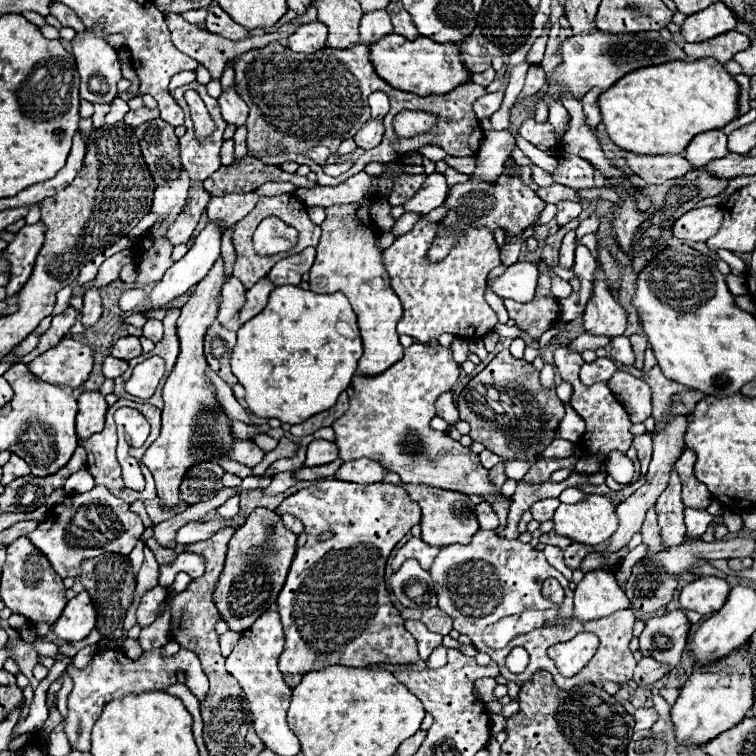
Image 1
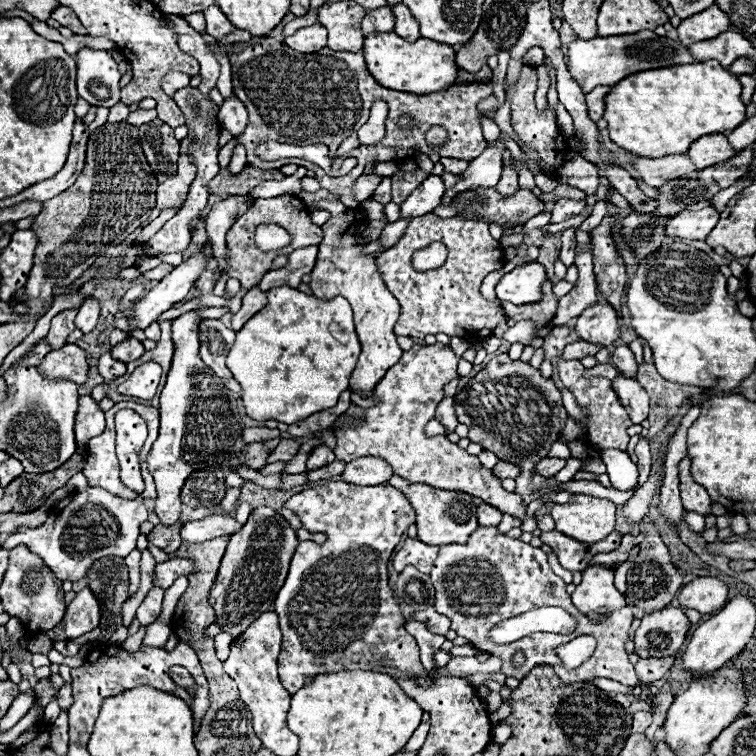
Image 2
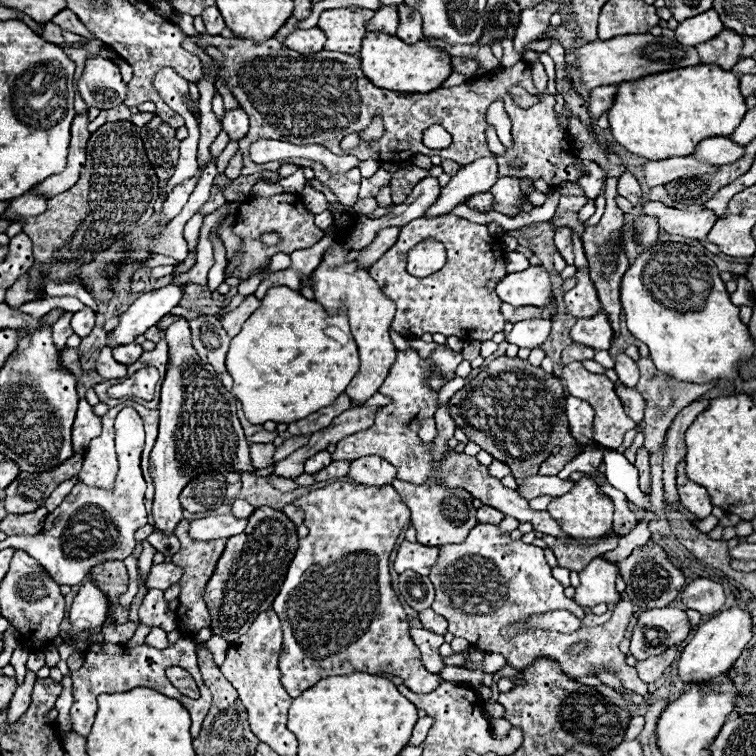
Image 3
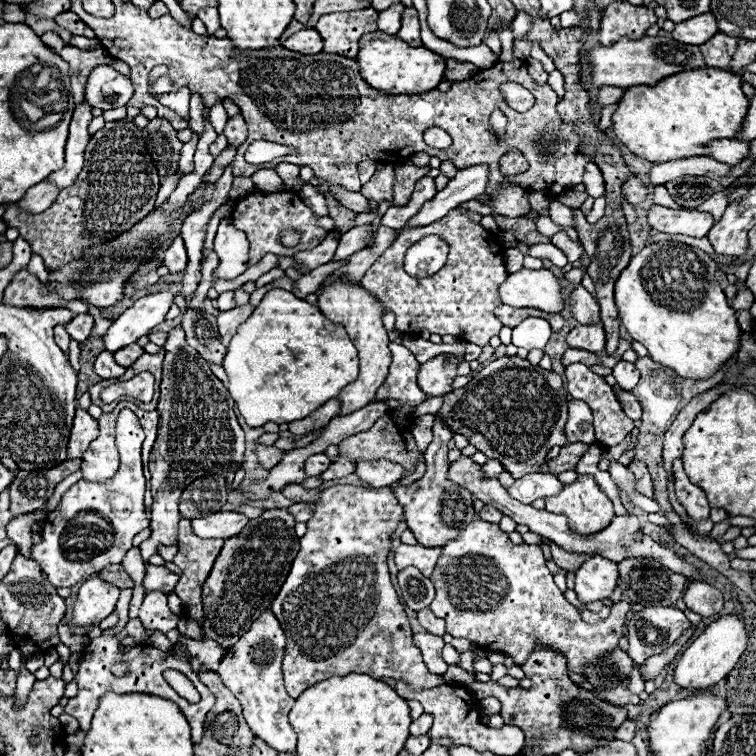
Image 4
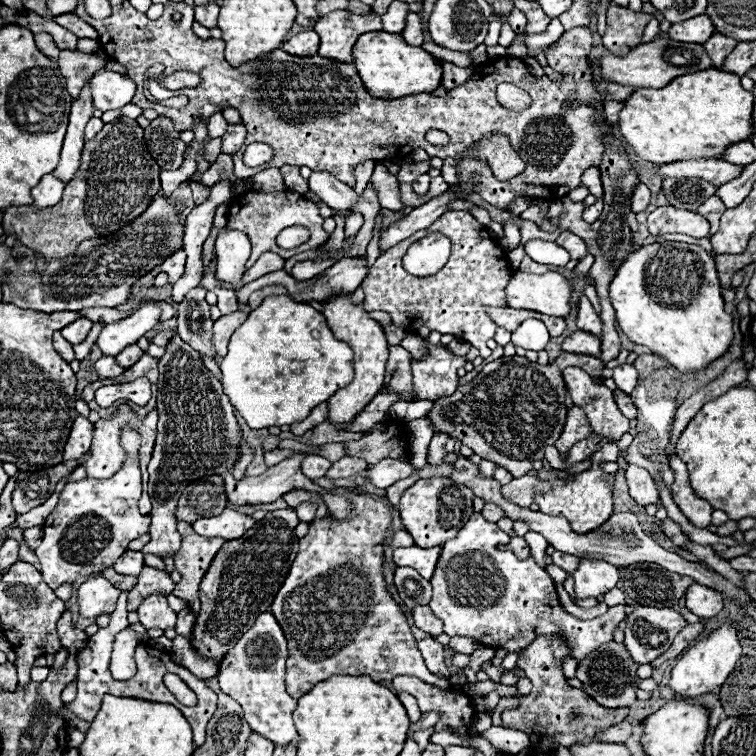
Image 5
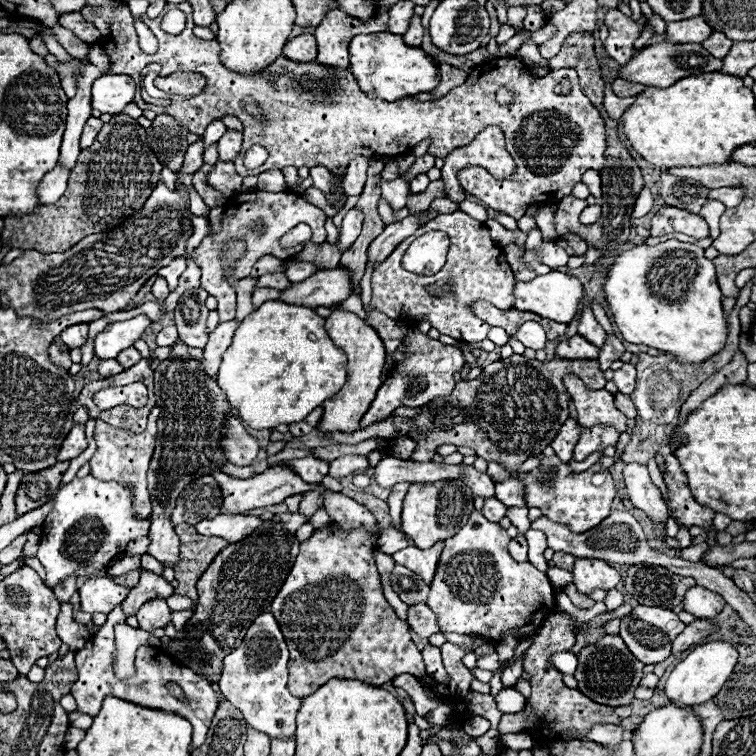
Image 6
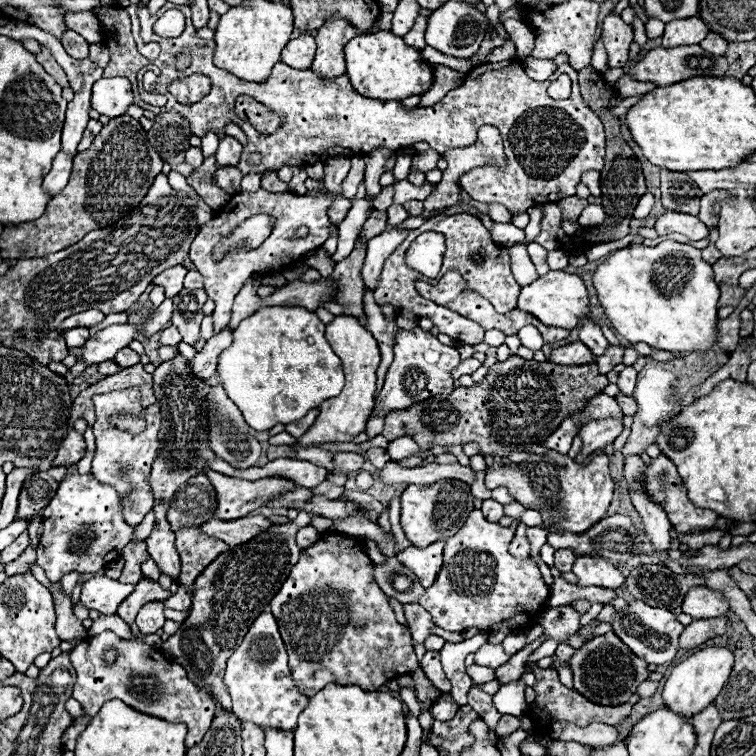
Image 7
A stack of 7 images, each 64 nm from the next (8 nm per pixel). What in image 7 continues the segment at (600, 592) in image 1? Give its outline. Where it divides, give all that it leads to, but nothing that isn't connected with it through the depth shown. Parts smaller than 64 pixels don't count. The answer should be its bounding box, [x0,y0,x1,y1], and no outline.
[572,558,624,590]

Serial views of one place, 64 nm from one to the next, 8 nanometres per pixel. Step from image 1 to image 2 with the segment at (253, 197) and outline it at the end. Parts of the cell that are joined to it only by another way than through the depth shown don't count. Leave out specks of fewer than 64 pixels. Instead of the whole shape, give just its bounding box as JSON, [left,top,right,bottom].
[206,196,254,280]

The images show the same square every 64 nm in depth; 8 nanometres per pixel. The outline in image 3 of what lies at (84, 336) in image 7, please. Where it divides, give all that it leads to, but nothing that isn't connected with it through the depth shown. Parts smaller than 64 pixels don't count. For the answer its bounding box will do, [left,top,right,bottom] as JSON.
[72,306,96,338]

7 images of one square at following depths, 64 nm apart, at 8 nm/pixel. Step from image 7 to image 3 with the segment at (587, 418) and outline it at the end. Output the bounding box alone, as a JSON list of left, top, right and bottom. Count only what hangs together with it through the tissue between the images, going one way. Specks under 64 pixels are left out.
[562,362,636,448]

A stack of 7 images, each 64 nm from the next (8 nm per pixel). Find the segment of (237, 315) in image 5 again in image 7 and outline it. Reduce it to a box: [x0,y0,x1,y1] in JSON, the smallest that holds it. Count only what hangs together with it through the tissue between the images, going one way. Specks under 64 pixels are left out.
[192,326,232,382]

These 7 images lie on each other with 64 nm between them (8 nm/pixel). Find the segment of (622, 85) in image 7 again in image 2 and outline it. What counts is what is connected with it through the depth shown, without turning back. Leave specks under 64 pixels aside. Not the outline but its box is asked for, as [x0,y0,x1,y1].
[586,86,608,122]

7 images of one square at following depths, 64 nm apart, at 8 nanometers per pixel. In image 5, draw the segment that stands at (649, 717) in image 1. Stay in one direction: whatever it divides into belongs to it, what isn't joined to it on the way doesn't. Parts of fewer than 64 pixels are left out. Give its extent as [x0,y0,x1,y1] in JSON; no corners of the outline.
[596,722,632,742]

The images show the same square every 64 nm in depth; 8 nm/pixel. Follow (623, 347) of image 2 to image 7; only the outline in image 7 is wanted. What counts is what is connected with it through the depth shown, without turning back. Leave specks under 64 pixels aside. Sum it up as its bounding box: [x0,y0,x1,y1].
[618,366,636,396]

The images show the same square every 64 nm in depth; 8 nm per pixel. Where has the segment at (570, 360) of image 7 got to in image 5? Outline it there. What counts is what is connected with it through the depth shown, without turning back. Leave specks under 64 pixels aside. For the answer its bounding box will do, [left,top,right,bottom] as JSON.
[562,330,600,356]

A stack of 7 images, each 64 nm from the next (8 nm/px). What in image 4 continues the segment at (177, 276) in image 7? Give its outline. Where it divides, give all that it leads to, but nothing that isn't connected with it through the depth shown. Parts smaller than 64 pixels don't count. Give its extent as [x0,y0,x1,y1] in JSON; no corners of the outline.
[162,236,188,274]

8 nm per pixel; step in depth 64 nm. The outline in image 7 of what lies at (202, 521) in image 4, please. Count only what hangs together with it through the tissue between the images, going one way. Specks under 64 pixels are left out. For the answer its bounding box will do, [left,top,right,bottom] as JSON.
[200,516,272,546]

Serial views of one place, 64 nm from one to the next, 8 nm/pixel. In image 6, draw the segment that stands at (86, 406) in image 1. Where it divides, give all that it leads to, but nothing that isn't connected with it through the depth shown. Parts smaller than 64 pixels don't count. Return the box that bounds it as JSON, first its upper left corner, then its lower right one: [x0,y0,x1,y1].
[58,424,88,462]

